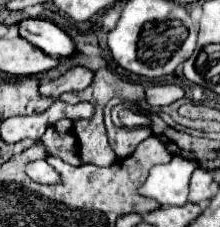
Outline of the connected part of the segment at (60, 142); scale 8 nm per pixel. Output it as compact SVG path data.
M48 125L46 133L42 135L42 145L44 145L48 155L60 157L62 161L78 165L78 167L84 165L78 157L78 139L72 131L70 133L58 133L52 125Z

